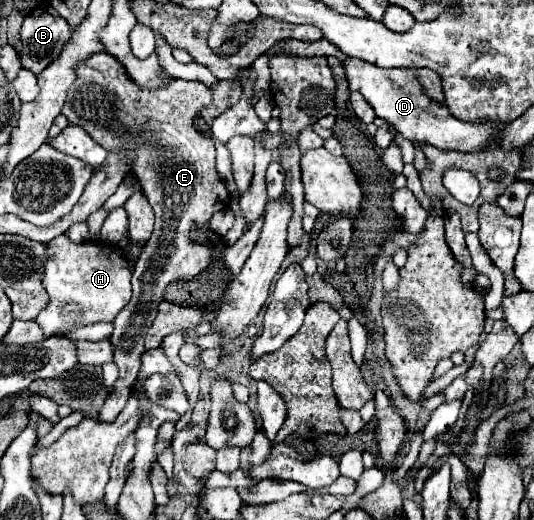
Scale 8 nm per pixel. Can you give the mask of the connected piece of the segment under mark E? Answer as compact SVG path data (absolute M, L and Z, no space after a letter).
M105 52L93 54L93 56L89 56L89 60L83 60L81 64L77 64L77 80L73 82L73 88L69 88L69 92L67 92L65 106L63 106L61 114L71 124L81 126L107 152L125 152L125 150L137 152L137 160L133 162L133 174L141 182L143 192L155 212L153 234L147 240L143 254L135 262L133 280L131 280L133 282L133 298L119 312L119 316L113 322L115 330L113 330L113 336L109 338L109 342L113 344L113 354L115 354L113 362L119 366L119 378L113 386L113 394L109 396L109 400L105 400L105 404L99 412L99 422L113 422L121 414L121 410L125 408L125 404L133 392L133 384L135 384L135 378L137 378L137 372L141 366L141 354L145 352L143 338L157 316L157 306L165 300L165 288L171 282L193 280L199 272L203 272L211 266L210 245L195 244L189 237L193 226L203 228L215 212L227 210L227 206L229 206L229 200L227 200L229 192L225 190L223 182L219 180L219 176L215 172L215 146L213 146L211 138L203 138L193 128L193 118L197 116L197 112L201 108L211 104L211 94L213 94L213 88L205 86L199 80L193 80L193 82L171 80L165 88L155 88L155 90L139 88L133 84L131 78L127 78L123 66L113 56L107 56Z

